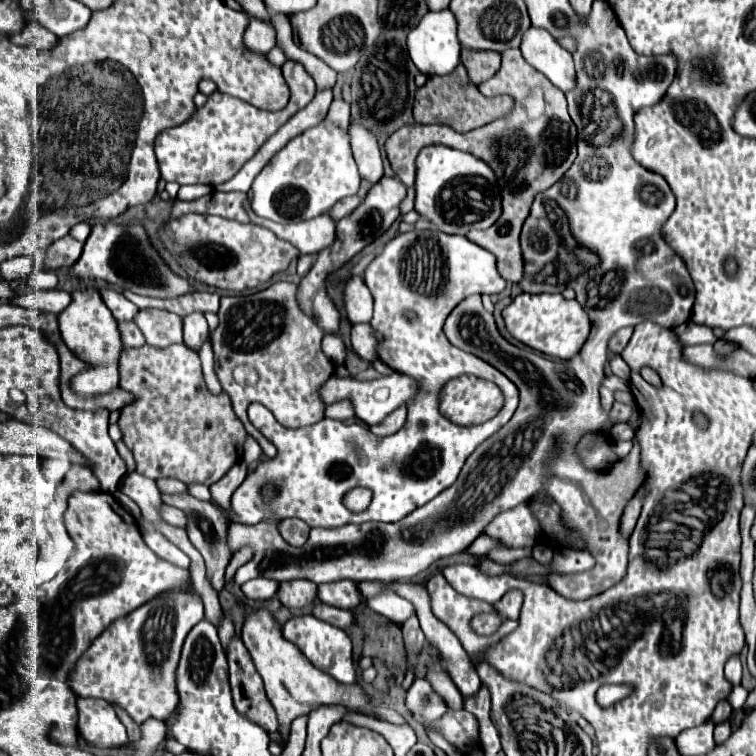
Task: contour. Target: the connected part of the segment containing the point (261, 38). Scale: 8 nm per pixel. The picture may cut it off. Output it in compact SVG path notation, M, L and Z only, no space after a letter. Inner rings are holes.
M250 17L250 25L244 33L244 47L250 53L266 55L268 49L276 45L276 29L272 23L264 23L256 17Z

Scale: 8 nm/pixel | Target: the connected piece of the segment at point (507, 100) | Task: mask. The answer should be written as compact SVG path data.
M458 65L448 75L434 75L428 77L426 85L416 91L414 99L414 119L416 123L438 123L438 125L450 125L458 133L472 131L476 127L482 127L498 117L504 117L512 109L512 97L500 95L500 97L484 97L476 85L468 81L466 69Z

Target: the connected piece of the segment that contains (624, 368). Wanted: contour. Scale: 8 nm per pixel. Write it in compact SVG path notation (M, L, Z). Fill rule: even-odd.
M614 355L614 357L610 359L610 369L612 369L612 373L614 373L616 377L622 377L624 381L630 379L630 367L628 367L620 355Z

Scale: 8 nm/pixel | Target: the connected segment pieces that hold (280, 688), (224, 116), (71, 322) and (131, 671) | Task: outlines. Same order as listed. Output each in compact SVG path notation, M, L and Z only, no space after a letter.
M256 611L246 619L244 629L242 629L242 641L248 647L252 661L264 679L266 695L278 713L278 721L280 721L278 733L284 745L288 743L290 723L298 715L306 715L312 709L316 709L316 705L334 705L334 703L348 705L348 709L368 715L368 705L372 705L368 693L358 683L342 685L336 679L332 679L328 673L316 669L310 661L304 661L298 647L292 645L290 641L284 641L280 629L276 627L274 617L268 611Z
M286 61L282 73L288 77L290 85L290 101L282 111L260 111L238 97L214 91L202 107L196 107L186 123L160 133L156 137L156 157L164 181L176 181L178 185L204 183L212 187L230 181L268 141L268 137L274 135L292 115L304 109L316 95L316 85L300 63Z
M84 289L84 291L74 291L70 305L58 315L58 325L60 325L60 335L66 347L82 361L92 363L92 369L80 371L72 379L72 389L84 397L96 397L112 391L118 387L120 375L118 375L118 359L124 349L118 333L116 319L112 317L110 309L102 303L100 293L96 289Z
M164 593L152 601L148 601L144 607L138 607L126 617L116 619L88 649L86 653L76 661L76 665L70 671L68 685L74 691L76 697L96 697L110 701L118 707L122 707L134 723L144 723L146 719L154 717L158 721L164 721L176 707L178 707L178 695L176 695L176 665L180 661L182 643L188 635L188 631L204 619L204 605L200 601L198 593Z

